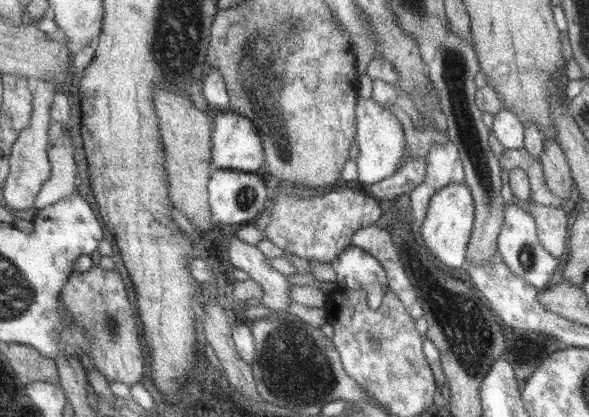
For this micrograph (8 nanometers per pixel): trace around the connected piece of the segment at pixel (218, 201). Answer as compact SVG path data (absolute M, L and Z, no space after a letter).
M220 167L212 174L211 184L208 185L212 213L216 215L218 223L230 225L242 222L252 223L252 219L264 209L266 191L268 189L259 174L250 175L250 173Z

